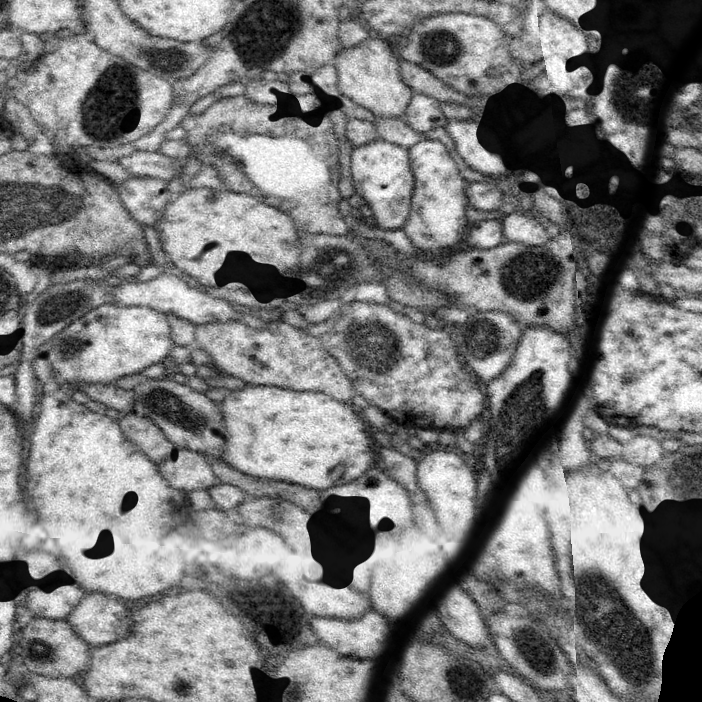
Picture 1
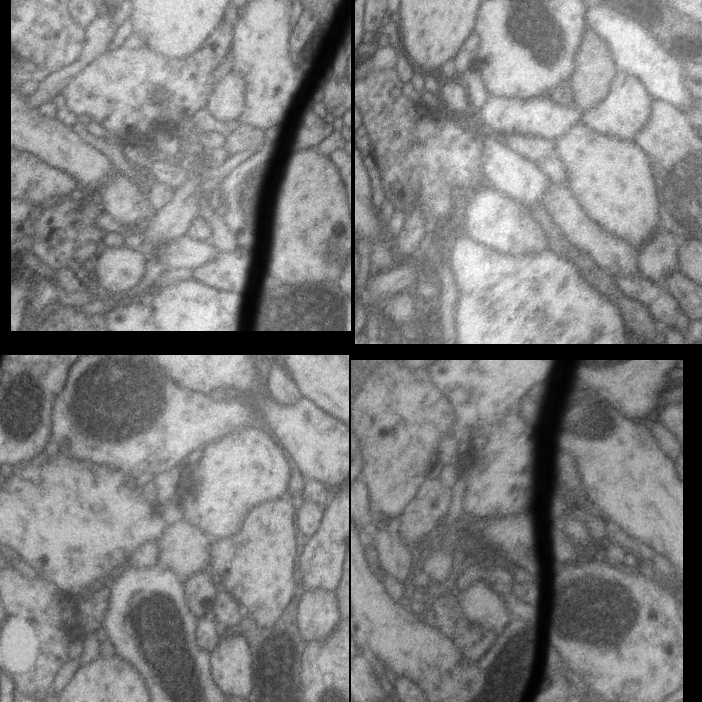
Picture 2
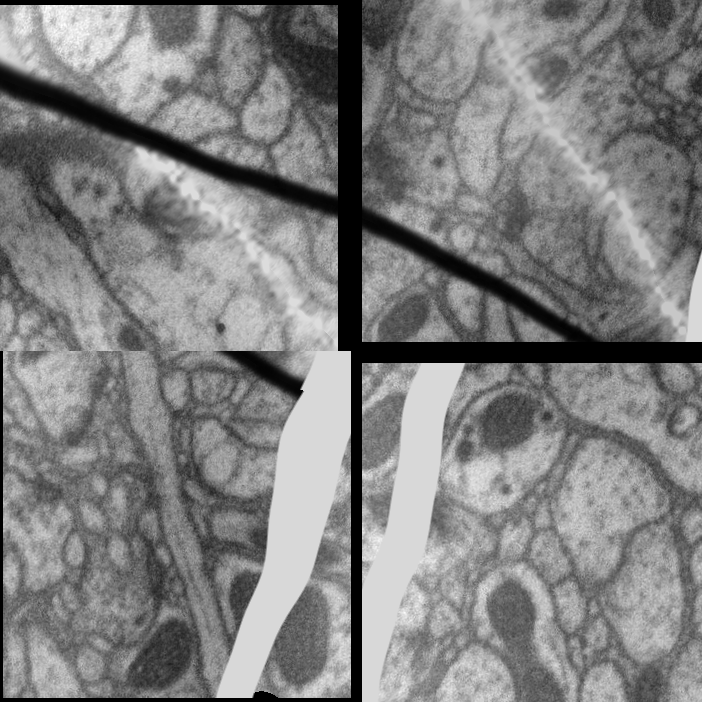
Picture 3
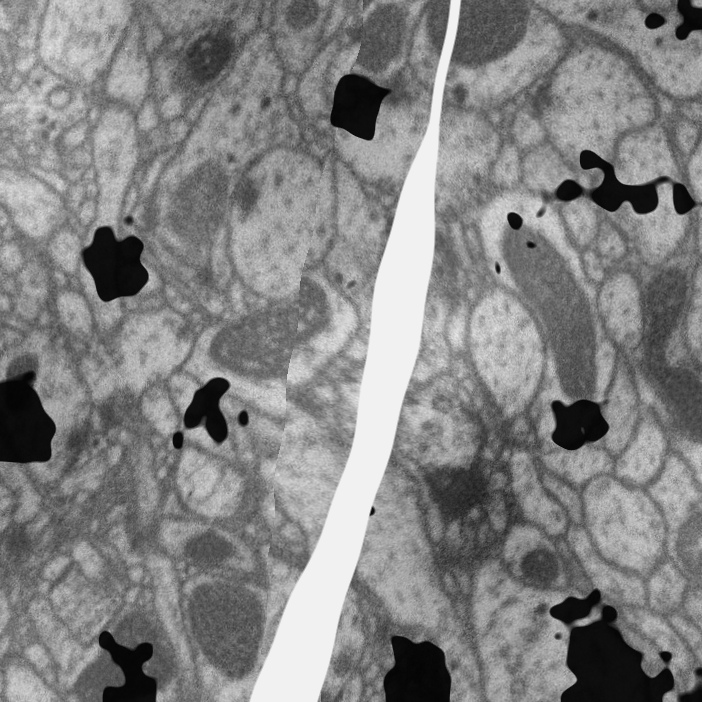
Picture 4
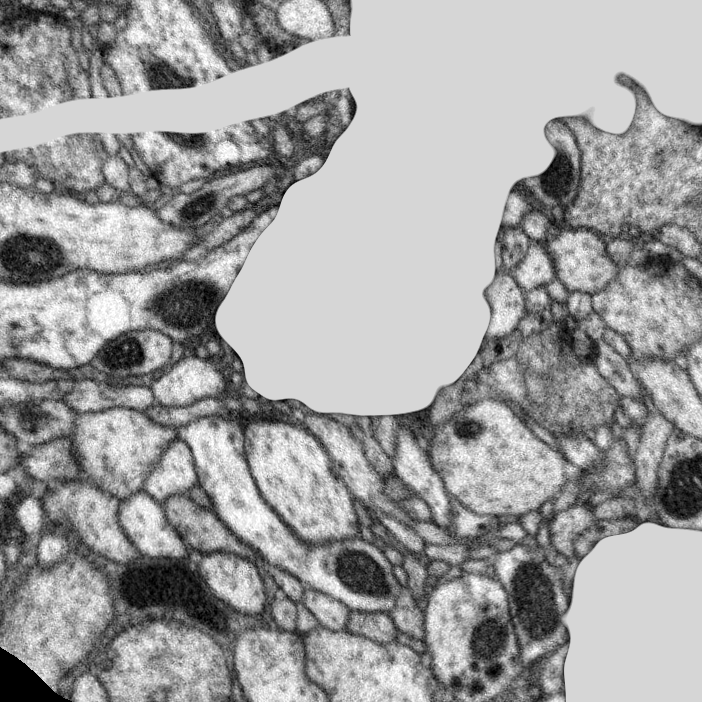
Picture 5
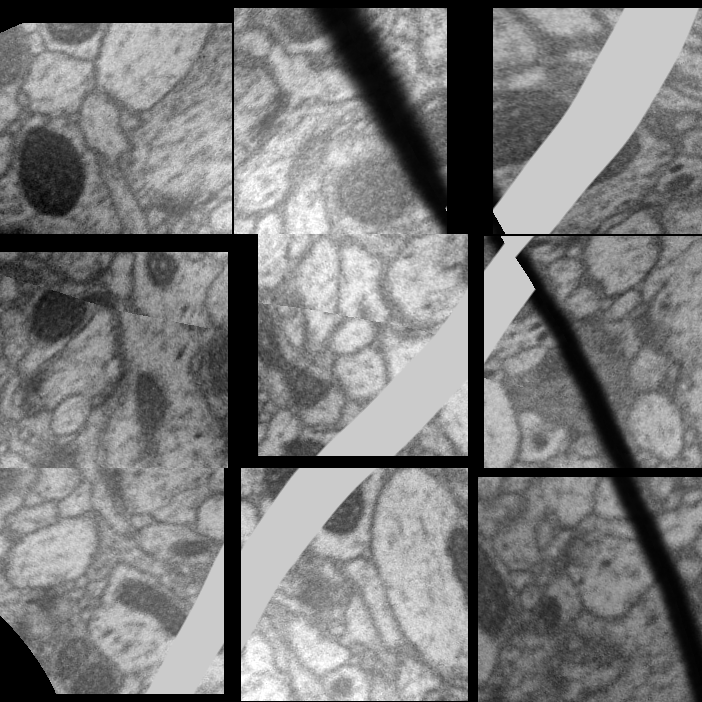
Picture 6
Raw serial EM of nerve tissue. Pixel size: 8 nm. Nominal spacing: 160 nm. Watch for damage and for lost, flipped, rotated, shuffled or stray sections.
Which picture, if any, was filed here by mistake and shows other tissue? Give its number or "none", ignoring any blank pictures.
6

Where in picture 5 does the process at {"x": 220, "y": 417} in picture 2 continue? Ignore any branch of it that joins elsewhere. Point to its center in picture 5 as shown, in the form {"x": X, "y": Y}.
{"x": 473, "y": 651}

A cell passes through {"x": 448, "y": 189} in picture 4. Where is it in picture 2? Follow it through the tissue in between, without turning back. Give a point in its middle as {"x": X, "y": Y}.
{"x": 69, "y": 521}

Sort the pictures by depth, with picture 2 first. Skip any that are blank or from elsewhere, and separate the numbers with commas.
2, 4, 3, 5, 1

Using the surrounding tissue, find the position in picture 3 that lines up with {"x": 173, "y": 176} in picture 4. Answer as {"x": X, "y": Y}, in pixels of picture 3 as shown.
{"x": 546, "y": 188}

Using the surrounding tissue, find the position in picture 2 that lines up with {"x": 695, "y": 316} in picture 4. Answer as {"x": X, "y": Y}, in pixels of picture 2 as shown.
{"x": 303, "y": 676}

